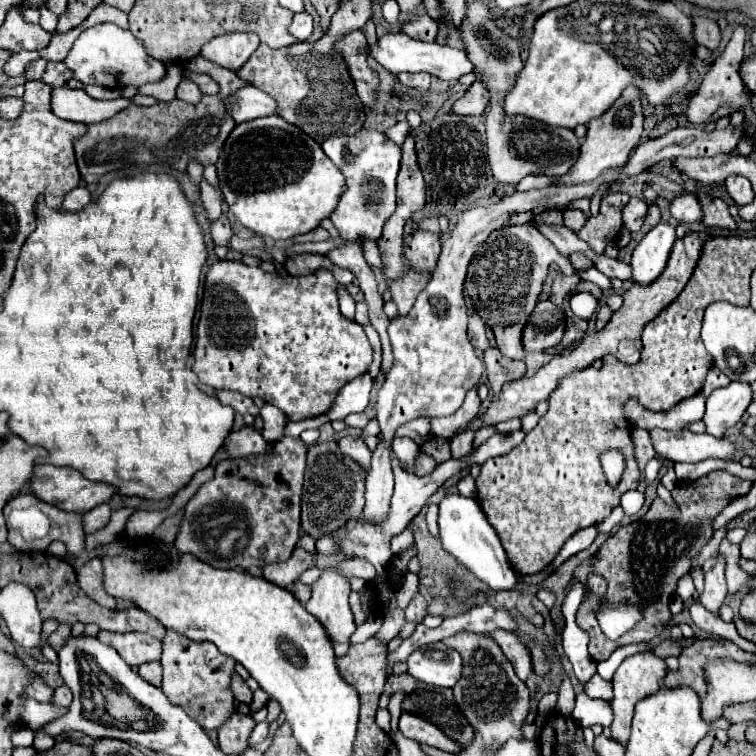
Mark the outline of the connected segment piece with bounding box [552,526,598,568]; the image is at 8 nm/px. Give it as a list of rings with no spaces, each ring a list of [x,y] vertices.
[[[592,526],[592,528],[584,528],[584,530],[580,530],[580,532],[576,532],[574,536],[570,536],[570,538],[566,540],[564,548],[558,552],[556,560],[552,562],[552,566],[558,568],[558,566],[560,566],[562,562],[566,562],[572,554],[576,554],[578,550],[588,548],[588,546],[594,542],[596,536],[598,536],[598,528],[596,528],[596,526]]]

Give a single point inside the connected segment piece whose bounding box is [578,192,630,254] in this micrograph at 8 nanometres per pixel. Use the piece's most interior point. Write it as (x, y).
(606, 226)

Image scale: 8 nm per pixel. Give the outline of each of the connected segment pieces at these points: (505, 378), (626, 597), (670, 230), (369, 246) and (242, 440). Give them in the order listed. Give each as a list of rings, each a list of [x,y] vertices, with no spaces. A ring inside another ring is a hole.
[[[490,348],[488,352],[484,352],[484,364],[486,364],[486,380],[494,394],[500,392],[500,388],[506,382],[518,380],[526,374],[524,362],[516,362],[516,360],[512,362],[506,356],[502,356],[502,352],[496,348]]]
[[[714,470],[708,476],[702,476],[694,482],[678,482],[672,490],[672,500],[676,502],[678,510],[672,510],[664,500],[656,498],[650,510],[640,520],[628,526],[620,526],[614,536],[608,536],[608,540],[600,546],[596,556],[584,560],[576,568],[574,576],[580,582],[586,582],[586,576],[592,572],[602,574],[608,582],[606,596],[596,596],[590,590],[586,590],[586,598],[576,614],[576,624],[590,634],[590,656],[596,662],[608,660],[610,654],[620,646],[650,642],[668,626],[672,618],[668,602],[670,596],[676,592],[676,582],[690,572],[692,558],[698,556],[702,546],[712,540],[712,522],[720,514],[720,510],[724,510],[734,498],[746,496],[752,484],[754,480],[742,480],[726,470]],[[600,600],[642,604],[644,620],[636,624],[634,630],[626,632],[620,640],[612,642],[602,634],[598,620],[594,616]]]
[[[660,222],[654,226],[632,252],[632,282],[648,286],[666,268],[670,248],[676,242],[674,226]]]
[[[360,238],[356,244],[362,248],[364,258],[368,260],[368,264],[372,264],[372,266],[376,266],[376,268],[382,268],[382,266],[380,266],[380,254],[378,254],[378,248],[376,248],[376,242],[374,242],[374,240],[364,240],[364,238]]]
[[[242,426],[240,430],[232,430],[224,442],[224,450],[230,454],[230,458],[246,458],[250,454],[260,454],[266,450],[266,446],[268,442],[254,426]]]

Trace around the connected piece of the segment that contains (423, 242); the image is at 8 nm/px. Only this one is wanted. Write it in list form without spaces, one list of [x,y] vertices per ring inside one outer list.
[[[414,230],[410,242],[404,246],[404,258],[414,272],[432,272],[440,254],[440,236],[432,232]]]

